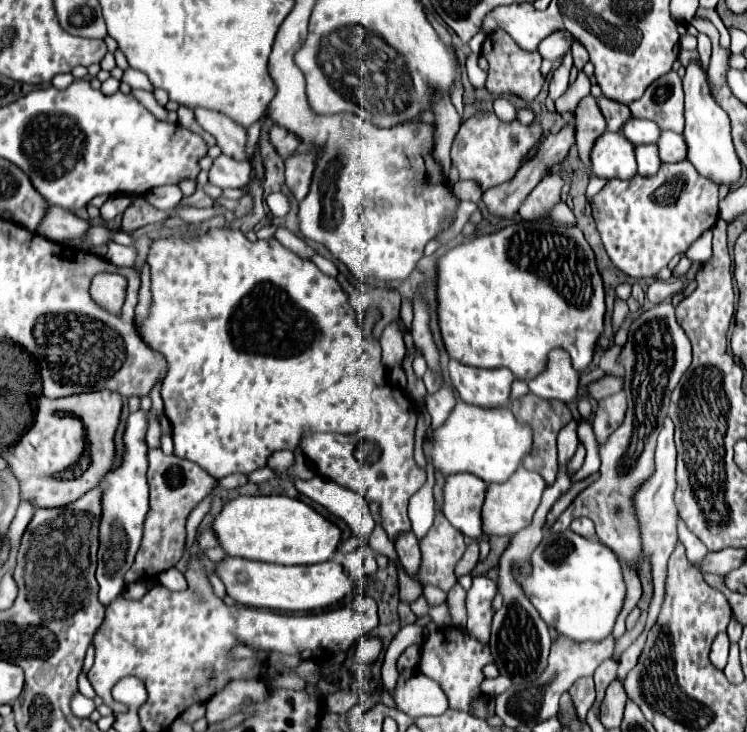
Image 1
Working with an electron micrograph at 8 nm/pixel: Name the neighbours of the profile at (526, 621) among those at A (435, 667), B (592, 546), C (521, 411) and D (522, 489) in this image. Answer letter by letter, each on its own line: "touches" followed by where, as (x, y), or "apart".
A: touches (491, 653)
B: touches (524, 589)
C: touches (557, 451)
D: touches (533, 514)

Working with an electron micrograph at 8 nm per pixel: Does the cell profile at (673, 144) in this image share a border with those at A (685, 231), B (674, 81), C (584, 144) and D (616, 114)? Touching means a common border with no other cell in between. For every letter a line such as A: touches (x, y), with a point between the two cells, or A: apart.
A: touches (674, 162)
B: touches (672, 130)
C: apart
D: apart

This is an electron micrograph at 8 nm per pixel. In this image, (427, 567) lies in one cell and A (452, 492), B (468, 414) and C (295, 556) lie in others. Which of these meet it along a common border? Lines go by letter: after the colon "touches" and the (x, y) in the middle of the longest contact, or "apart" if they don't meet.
A: touches (446, 517)
B: touches (440, 472)
C: apart

